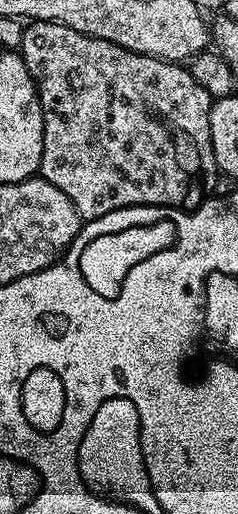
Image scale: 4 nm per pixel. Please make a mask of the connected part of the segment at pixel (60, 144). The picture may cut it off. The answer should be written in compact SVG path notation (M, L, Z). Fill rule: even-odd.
M52 20L31 21L23 29L18 51L26 62L26 70L30 70L42 106L44 141L39 175L54 186L58 186L58 190L62 190L62 194L66 194L66 198L74 202L74 210L78 210L81 221L97 220L119 208L159 206L183 209L185 206L203 201L209 195L212 183L216 181L218 175L214 150L210 142L210 110L214 97L206 90L202 90L198 82L194 82L192 73L187 67L171 60L159 60L153 56L131 52L114 42L87 36L65 24L55 24Z

